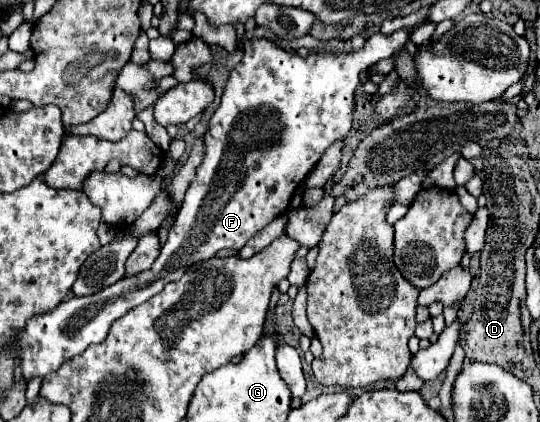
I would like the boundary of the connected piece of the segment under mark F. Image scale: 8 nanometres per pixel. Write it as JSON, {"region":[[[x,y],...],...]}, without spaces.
{"region":[[[409,30],[393,32],[391,36],[373,34],[367,36],[367,42],[361,50],[349,50],[347,54],[307,54],[299,56],[295,52],[281,50],[269,40],[251,38],[247,40],[243,60],[233,68],[221,104],[209,120],[209,130],[203,136],[205,154],[201,164],[195,170],[195,180],[185,192],[183,204],[177,212],[177,218],[169,230],[167,242],[147,272],[139,272],[137,276],[123,276],[123,280],[111,284],[111,288],[103,288],[103,292],[61,302],[51,312],[43,312],[33,316],[25,330],[19,332],[19,362],[23,368],[23,376],[29,380],[33,376],[47,376],[55,372],[69,358],[83,354],[87,346],[101,344],[107,338],[109,326],[119,316],[127,314],[131,308],[147,302],[155,296],[165,284],[179,280],[189,266],[199,260],[213,258],[223,248],[241,250],[249,238],[253,238],[259,230],[263,230],[273,218],[283,214],[289,208],[293,192],[305,180],[305,176],[319,162],[323,152],[339,138],[345,138],[353,124],[353,94],[361,82],[361,72],[369,66],[377,64],[383,58],[393,56],[401,46],[405,46]]]}

